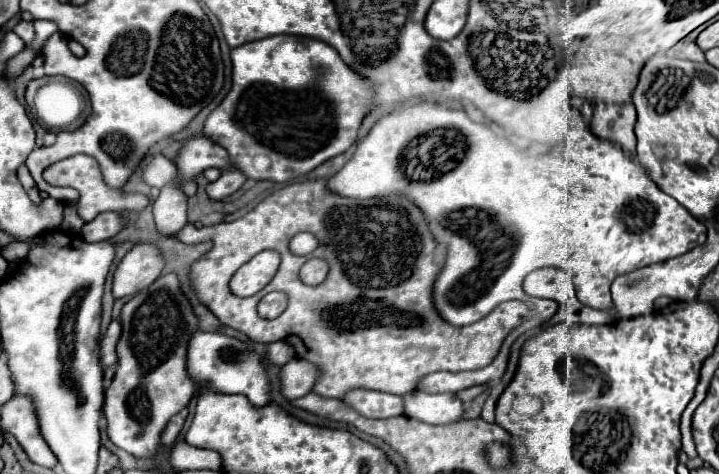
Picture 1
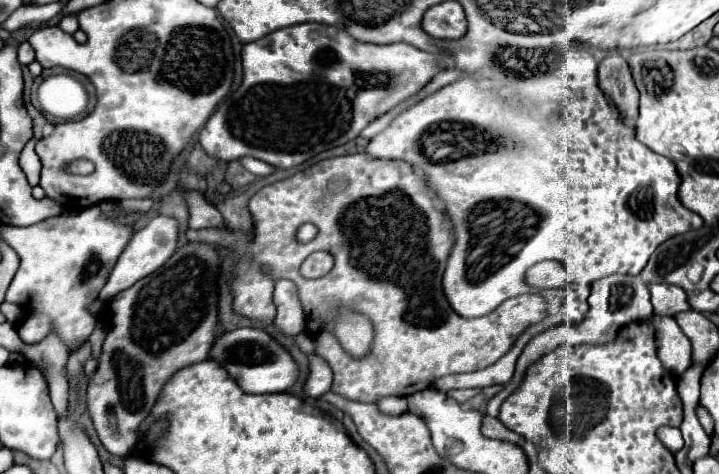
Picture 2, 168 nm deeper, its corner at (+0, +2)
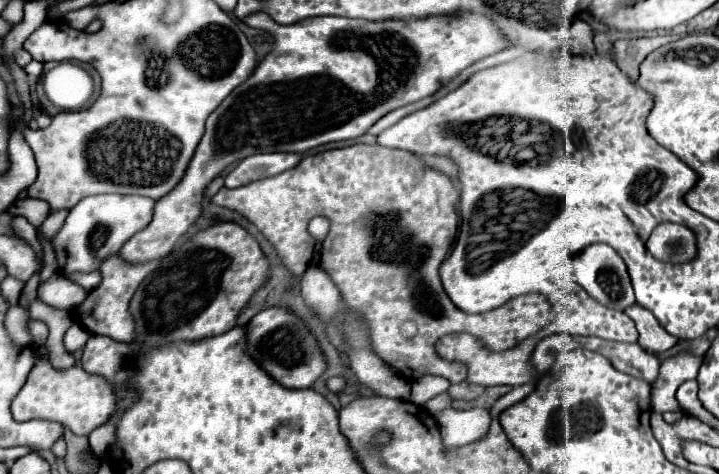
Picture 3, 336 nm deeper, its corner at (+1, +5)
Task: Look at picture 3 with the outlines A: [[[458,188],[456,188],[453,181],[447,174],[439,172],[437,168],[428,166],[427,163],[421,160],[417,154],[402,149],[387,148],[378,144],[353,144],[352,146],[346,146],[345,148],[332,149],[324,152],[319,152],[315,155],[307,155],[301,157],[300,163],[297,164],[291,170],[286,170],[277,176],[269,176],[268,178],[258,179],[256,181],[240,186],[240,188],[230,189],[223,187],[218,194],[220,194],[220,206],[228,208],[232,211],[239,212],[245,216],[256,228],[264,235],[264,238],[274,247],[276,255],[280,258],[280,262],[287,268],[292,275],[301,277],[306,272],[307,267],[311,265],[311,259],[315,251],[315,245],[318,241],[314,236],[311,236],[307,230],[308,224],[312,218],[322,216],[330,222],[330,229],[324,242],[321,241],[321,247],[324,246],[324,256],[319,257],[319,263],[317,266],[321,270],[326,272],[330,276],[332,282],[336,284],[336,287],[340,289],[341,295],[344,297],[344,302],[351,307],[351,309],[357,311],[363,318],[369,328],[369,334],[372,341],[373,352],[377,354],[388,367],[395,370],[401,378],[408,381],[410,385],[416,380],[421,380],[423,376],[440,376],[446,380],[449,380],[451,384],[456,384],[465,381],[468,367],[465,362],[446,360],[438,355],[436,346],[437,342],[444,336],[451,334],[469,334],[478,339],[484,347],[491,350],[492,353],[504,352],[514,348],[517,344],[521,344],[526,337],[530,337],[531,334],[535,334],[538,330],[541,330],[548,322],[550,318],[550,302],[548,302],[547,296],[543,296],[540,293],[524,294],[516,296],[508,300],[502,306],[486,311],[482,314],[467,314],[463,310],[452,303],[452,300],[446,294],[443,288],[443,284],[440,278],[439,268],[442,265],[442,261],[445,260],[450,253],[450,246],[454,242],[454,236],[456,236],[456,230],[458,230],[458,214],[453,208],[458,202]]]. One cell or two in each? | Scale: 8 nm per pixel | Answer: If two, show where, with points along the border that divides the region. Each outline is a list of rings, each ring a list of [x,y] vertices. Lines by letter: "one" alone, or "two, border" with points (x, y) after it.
A: one

